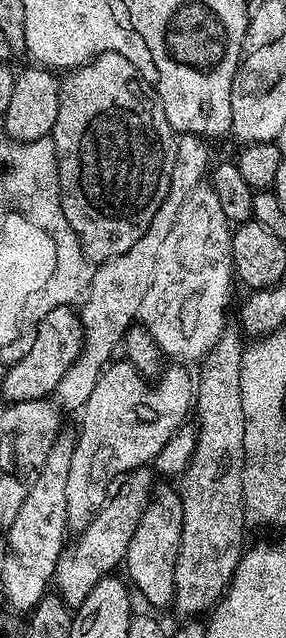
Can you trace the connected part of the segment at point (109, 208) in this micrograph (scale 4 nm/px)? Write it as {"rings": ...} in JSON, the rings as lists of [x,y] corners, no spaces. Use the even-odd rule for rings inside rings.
{"rings":[[[101,52],[94,56],[88,64],[80,64],[77,68],[66,71],[61,80],[61,105],[59,114],[55,114],[55,126],[51,133],[51,139],[55,150],[57,151],[57,173],[61,183],[61,209],[69,223],[70,232],[77,235],[77,240],[81,243],[81,249],[85,251],[86,260],[94,265],[107,262],[111,258],[119,258],[119,254],[127,254],[139,238],[151,226],[151,218],[155,218],[155,210],[163,206],[163,202],[169,196],[169,187],[171,186],[171,173],[175,167],[175,150],[177,149],[178,133],[174,132],[171,122],[167,122],[167,114],[163,110],[163,102],[157,96],[152,84],[147,83],[141,76],[141,71],[123,54],[118,52]]]}

